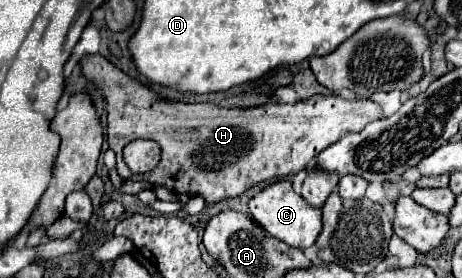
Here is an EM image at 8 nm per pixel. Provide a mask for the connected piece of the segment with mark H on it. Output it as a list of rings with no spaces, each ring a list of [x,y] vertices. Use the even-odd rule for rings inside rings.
[[[85,55],[85,57],[81,59],[81,69],[83,69],[83,75],[85,75],[87,79],[95,81],[95,83],[103,89],[103,95],[105,95],[105,99],[107,99],[107,119],[109,119],[109,123],[107,123],[107,141],[109,141],[109,147],[117,153],[117,173],[119,173],[123,179],[137,179],[137,181],[143,179],[143,181],[151,181],[153,185],[165,185],[165,187],[169,187],[169,189],[175,191],[175,193],[201,195],[201,197],[205,197],[207,205],[209,205],[209,203],[217,203],[217,201],[221,201],[221,199],[237,197],[237,195],[245,193],[247,189],[251,189],[251,187],[257,185],[257,183],[271,181],[271,179],[281,179],[281,177],[287,177],[287,175],[295,175],[297,171],[305,169],[305,167],[309,165],[309,161],[313,161],[323,149],[327,149],[329,145],[333,145],[343,133],[357,133],[357,131],[361,131],[367,123],[385,117],[381,105],[377,105],[377,103],[371,101],[371,99],[343,99],[343,97],[339,97],[339,95],[315,95],[315,97],[305,99],[305,101],[299,101],[299,103],[295,103],[295,105],[269,101],[269,103],[265,103],[265,105],[261,105],[261,107],[253,107],[253,109],[225,109],[225,107],[217,107],[217,105],[213,105],[213,103],[181,103],[181,101],[165,101],[165,103],[163,103],[149,87],[143,87],[139,81],[131,79],[129,75],[125,75],[123,71],[119,71],[115,65],[111,65],[111,63],[109,63],[107,59],[103,59],[101,55]],[[133,139],[153,139],[153,141],[157,141],[157,143],[161,145],[161,161],[159,161],[159,165],[157,165],[149,175],[133,175],[133,173],[129,171],[129,167],[125,165],[125,161],[123,161],[123,153],[121,153],[121,151],[123,151],[123,147],[125,147],[129,141],[133,141]]]

